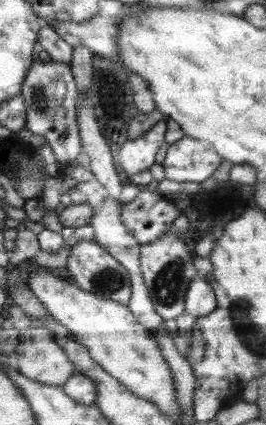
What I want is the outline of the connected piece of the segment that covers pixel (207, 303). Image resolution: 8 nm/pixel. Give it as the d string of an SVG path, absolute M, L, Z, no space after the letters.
M195 278L189 283L189 289L185 295L184 313L189 313L197 318L205 318L205 315L213 313L217 309L216 295L208 280Z

